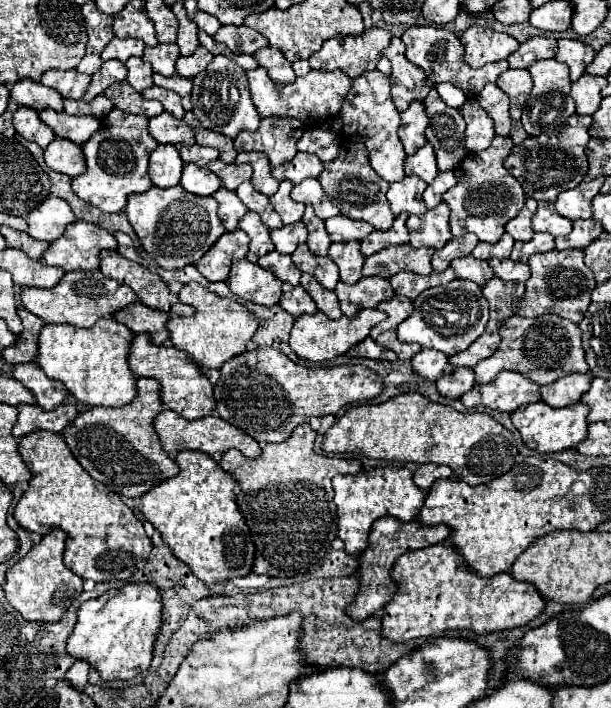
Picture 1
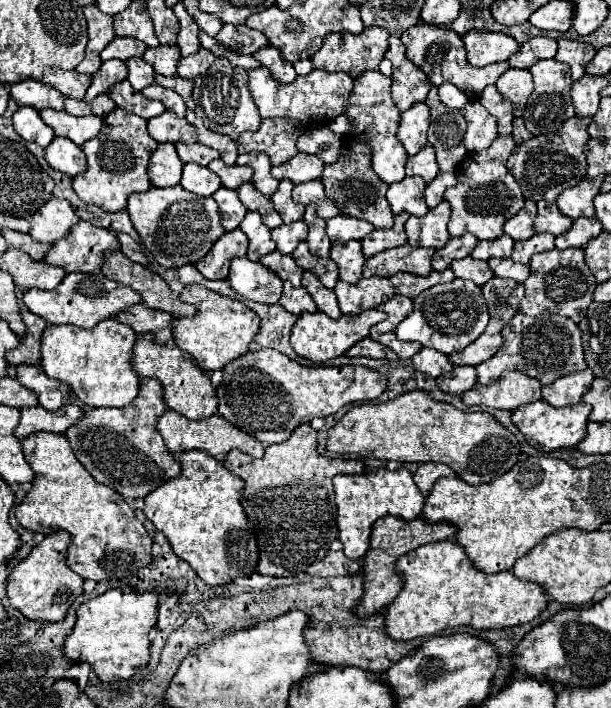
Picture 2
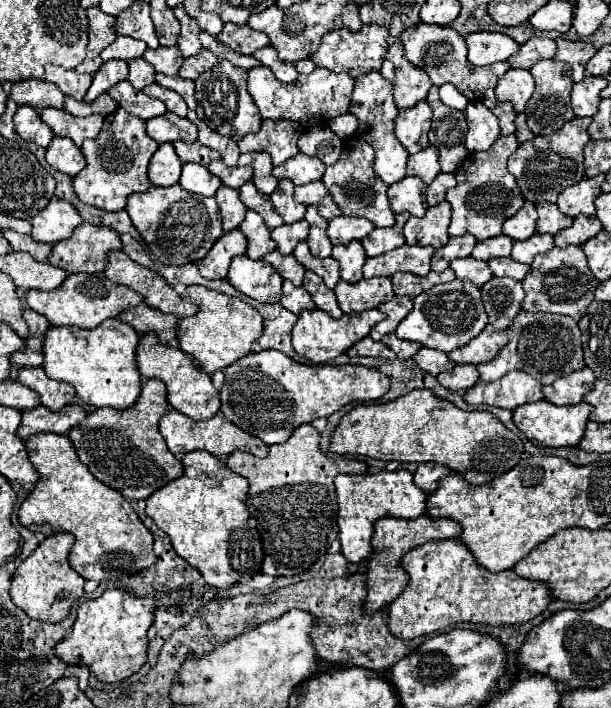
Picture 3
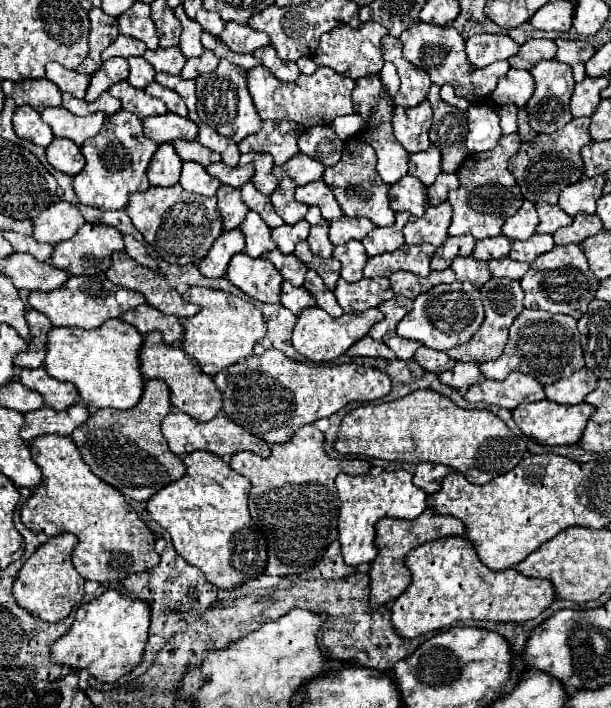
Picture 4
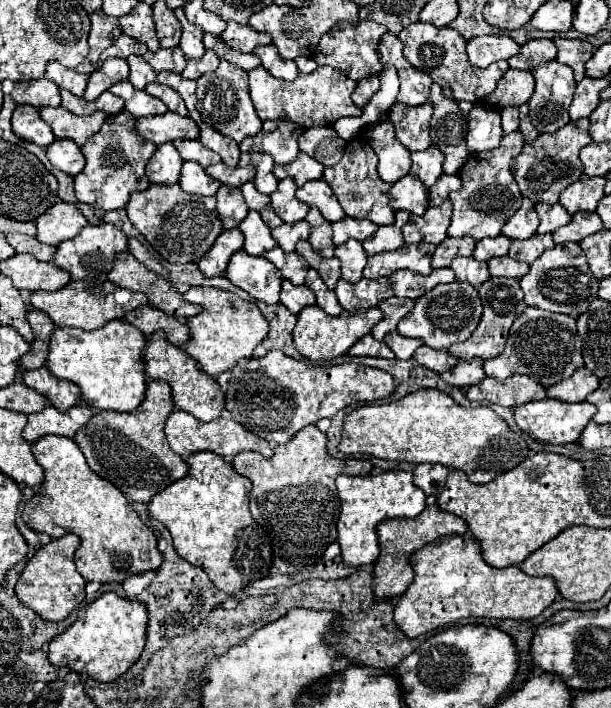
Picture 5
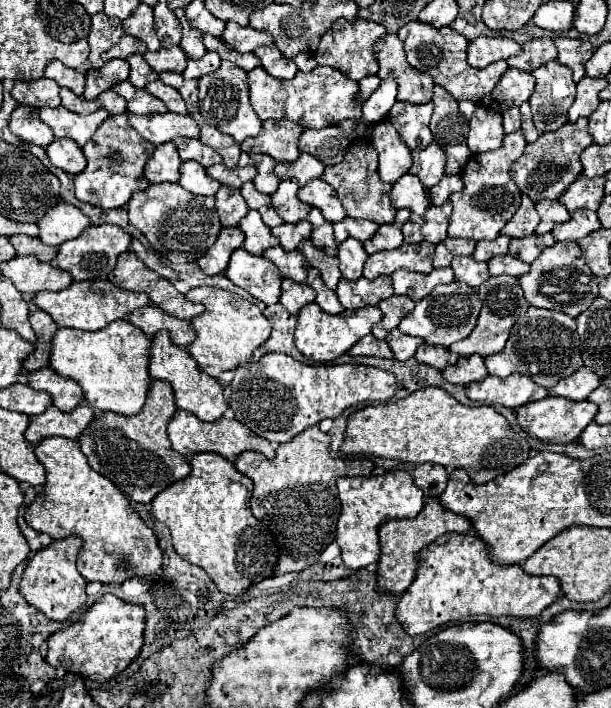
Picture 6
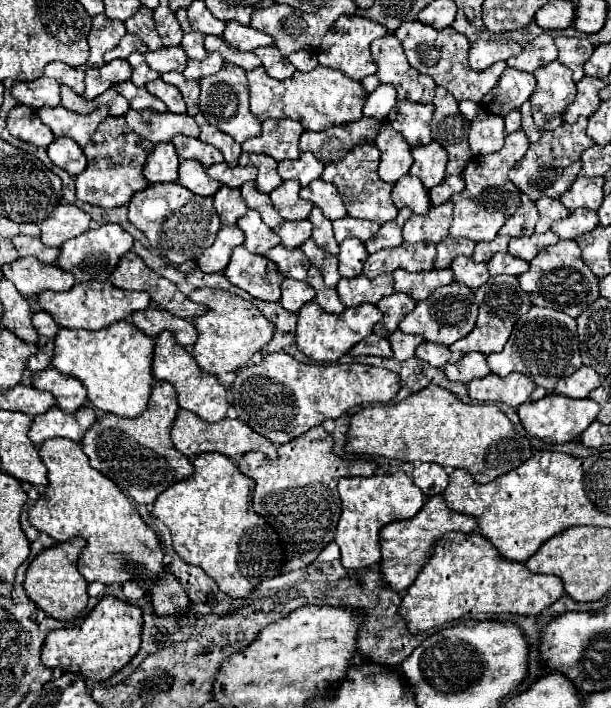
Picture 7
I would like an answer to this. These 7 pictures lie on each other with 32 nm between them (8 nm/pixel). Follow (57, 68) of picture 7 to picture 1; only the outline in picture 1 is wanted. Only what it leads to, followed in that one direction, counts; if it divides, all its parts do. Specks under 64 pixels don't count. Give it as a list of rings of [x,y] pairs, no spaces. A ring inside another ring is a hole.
[[[48,70],[42,76],[42,84],[58,90],[64,98],[80,100],[90,84],[90,76],[80,74],[78,70]]]

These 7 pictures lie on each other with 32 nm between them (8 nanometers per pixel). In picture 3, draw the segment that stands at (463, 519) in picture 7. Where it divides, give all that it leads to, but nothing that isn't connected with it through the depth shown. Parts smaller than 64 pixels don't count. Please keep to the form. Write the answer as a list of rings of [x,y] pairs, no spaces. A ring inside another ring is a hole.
[[[422,514],[420,518],[414,518],[414,520],[400,520],[400,518],[380,518],[380,520],[376,520],[374,534],[372,534],[372,556],[364,562],[364,566],[366,566],[366,588],[368,588],[366,602],[364,602],[366,614],[382,610],[406,588],[408,576],[400,568],[400,558],[406,552],[410,552],[410,550],[426,544],[426,542],[432,542],[432,540],[458,538],[460,530],[462,528],[454,520],[448,520],[448,518],[432,520],[426,514]]]

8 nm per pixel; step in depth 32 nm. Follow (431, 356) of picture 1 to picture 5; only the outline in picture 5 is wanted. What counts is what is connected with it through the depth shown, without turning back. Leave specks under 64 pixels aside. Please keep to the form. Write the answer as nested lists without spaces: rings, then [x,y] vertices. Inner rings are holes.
[[[420,346],[414,352],[414,360],[418,364],[422,364],[424,368],[434,370],[434,372],[440,372],[440,374],[446,372],[448,368],[454,368],[454,364],[458,362],[446,350],[434,350],[434,348],[426,348],[426,346]]]

